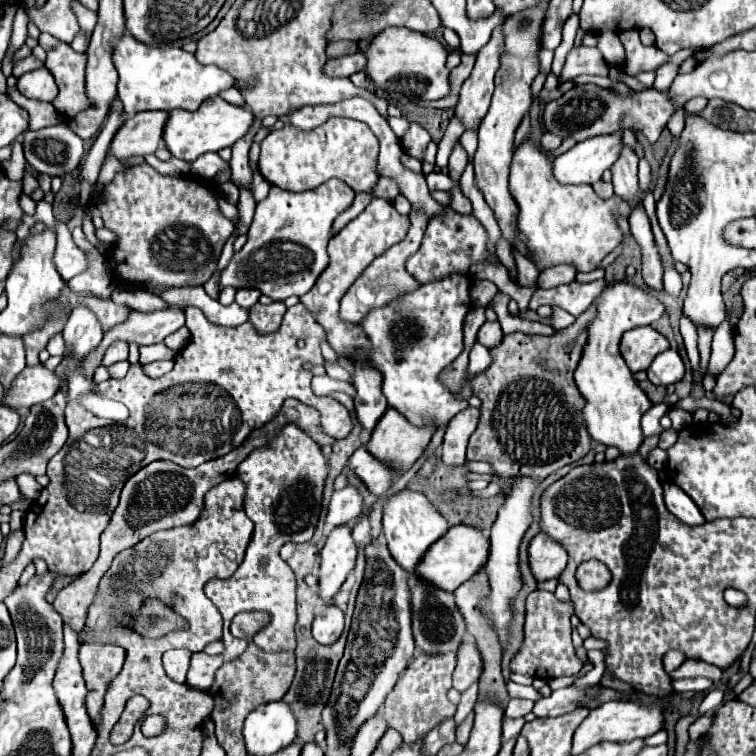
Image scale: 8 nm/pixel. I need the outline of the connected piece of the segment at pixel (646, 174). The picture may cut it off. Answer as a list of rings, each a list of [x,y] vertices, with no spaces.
[[[641,144],[637,148],[637,156],[639,156],[639,184],[641,184],[641,190],[645,192],[649,188],[649,182],[651,182],[651,168],[647,164],[647,160],[643,158],[643,150],[641,150]]]

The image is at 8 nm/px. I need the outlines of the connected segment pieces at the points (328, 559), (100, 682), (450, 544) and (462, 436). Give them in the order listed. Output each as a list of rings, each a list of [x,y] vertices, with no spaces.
[[[343,524],[331,530],[327,542],[321,550],[321,574],[319,574],[319,596],[333,598],[341,584],[345,582],[347,574],[355,566],[357,558],[357,544],[351,534],[351,526]]]
[[[89,642],[83,644],[79,650],[79,660],[83,666],[83,678],[87,684],[87,712],[93,724],[99,728],[99,714],[103,710],[103,698],[107,694],[107,686],[111,678],[119,674],[125,662],[123,648],[115,644],[99,644]]]
[[[459,524],[449,528],[449,532],[445,536],[439,538],[439,542],[435,542],[427,554],[423,556],[421,564],[417,566],[417,572],[421,578],[433,582],[435,586],[453,592],[459,588],[459,584],[471,580],[485,564],[489,558],[489,550],[491,542],[489,536],[479,528],[479,526],[471,526],[471,524]]]
[[[471,406],[451,418],[447,432],[445,432],[445,440],[443,440],[443,450],[441,450],[441,460],[445,464],[467,462],[465,460],[467,442],[469,442],[469,436],[475,432],[477,422],[479,422],[479,410]]]

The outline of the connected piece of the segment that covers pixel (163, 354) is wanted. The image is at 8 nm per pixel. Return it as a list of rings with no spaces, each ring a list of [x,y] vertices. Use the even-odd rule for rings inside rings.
[[[165,344],[141,346],[139,352],[141,352],[141,358],[139,358],[141,364],[149,364],[149,362],[155,362],[155,360],[173,360],[175,358],[175,352],[169,350]]]

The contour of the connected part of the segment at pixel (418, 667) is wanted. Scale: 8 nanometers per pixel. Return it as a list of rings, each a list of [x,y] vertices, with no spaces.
[[[419,654],[399,676],[399,682],[387,696],[381,714],[383,718],[387,718],[387,726],[403,736],[405,744],[417,742],[419,738],[427,736],[435,726],[439,726],[439,722],[455,714],[455,704],[451,704],[447,698],[447,690],[451,690],[451,674],[455,670],[455,664],[457,664],[455,654],[447,656]]]

